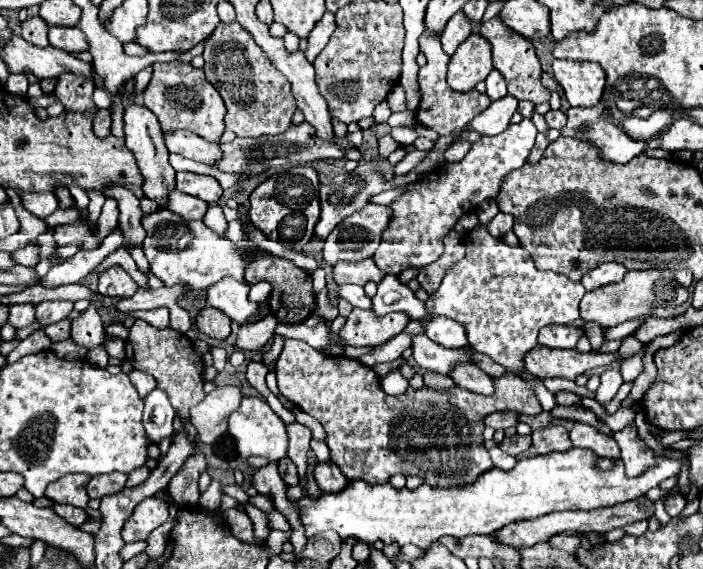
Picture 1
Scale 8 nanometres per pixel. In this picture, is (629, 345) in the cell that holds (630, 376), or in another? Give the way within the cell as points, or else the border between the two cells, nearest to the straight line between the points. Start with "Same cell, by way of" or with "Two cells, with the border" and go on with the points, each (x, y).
Two cells, with the border (623, 359), (629, 359), (630, 357), (633, 357), (644, 347), (643, 345)

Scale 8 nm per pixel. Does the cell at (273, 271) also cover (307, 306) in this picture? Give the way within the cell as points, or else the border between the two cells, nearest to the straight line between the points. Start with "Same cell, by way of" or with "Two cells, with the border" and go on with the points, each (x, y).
Same cell, by way of (293, 289)

